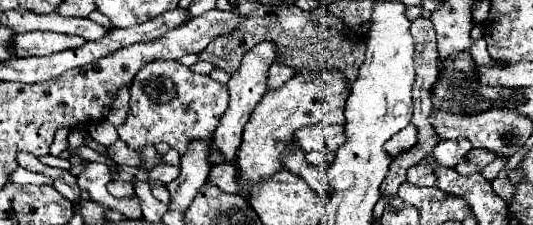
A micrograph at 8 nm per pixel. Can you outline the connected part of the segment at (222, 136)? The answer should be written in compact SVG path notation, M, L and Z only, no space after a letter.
M268 41L256 45L254 49L250 49L250 53L244 55L240 69L238 69L238 71L230 77L230 81L228 81L228 89L230 89L230 105L228 105L226 113L222 115L220 125L218 125L216 131L214 131L214 143L212 143L212 147L214 147L216 151L222 153L224 163L234 163L236 153L238 153L240 143L242 143L242 129L244 129L246 121L250 119L250 113L254 111L254 107L258 105L258 101L260 101L260 99L264 97L264 93L268 91L268 85L266 85L266 73L268 73L268 69L270 69L272 61L276 59L276 57L274 57L274 51L276 51L274 45L268 43Z

